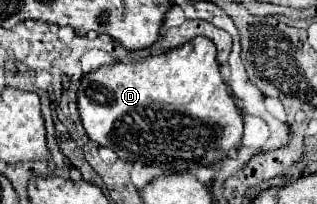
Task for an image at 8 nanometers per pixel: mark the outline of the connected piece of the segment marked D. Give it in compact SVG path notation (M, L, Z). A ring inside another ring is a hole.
M195 38L193 42L187 42L187 44L183 44L183 46L175 48L175 50L161 52L161 54L151 54L145 60L139 60L139 62L115 62L115 64L101 66L101 68L85 74L81 78L81 84L79 84L79 90L77 90L77 108L79 108L83 128L85 128L87 136L95 144L115 150L115 154L121 160L141 162L141 164L147 164L147 166L161 168L163 172L181 172L181 170L193 172L199 166L213 164L213 162L221 160L221 154L233 152L239 146L241 136L243 136L243 118L241 118L241 114L239 114L239 110L237 110L237 106L235 106L235 102L233 102L223 78L219 74L219 62L217 62L217 56L215 56L215 44L211 44L211 40L205 40L205 38Z

